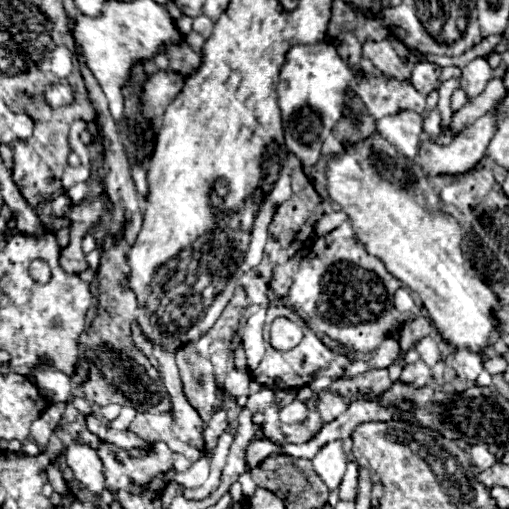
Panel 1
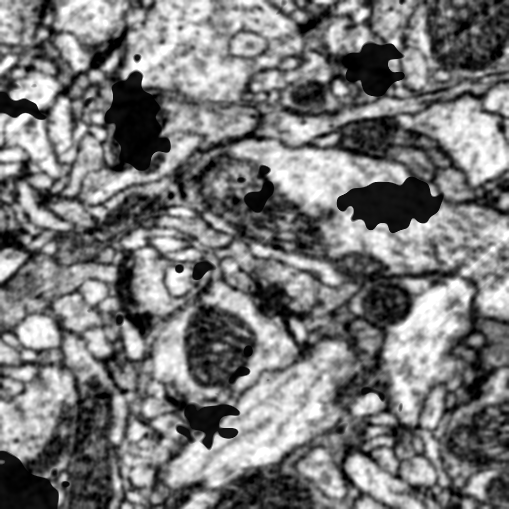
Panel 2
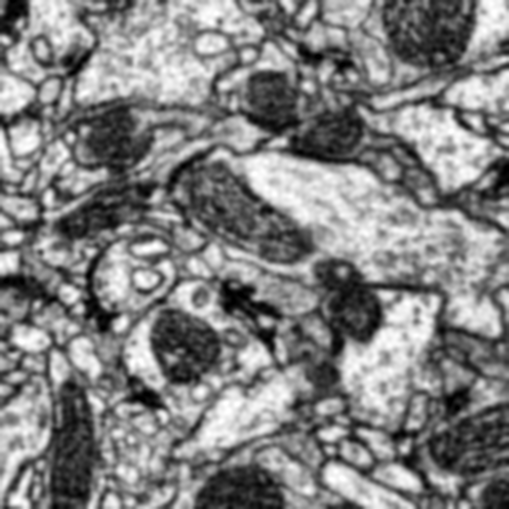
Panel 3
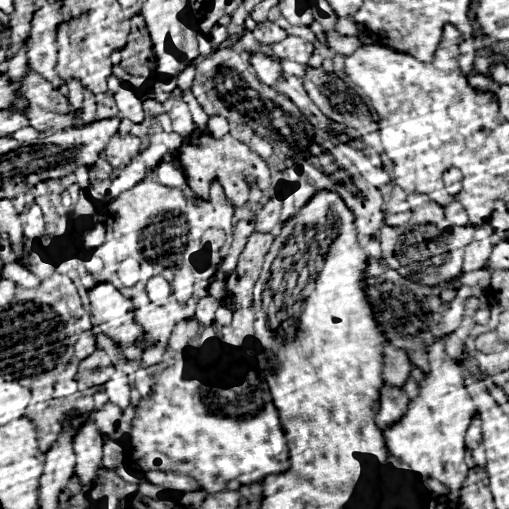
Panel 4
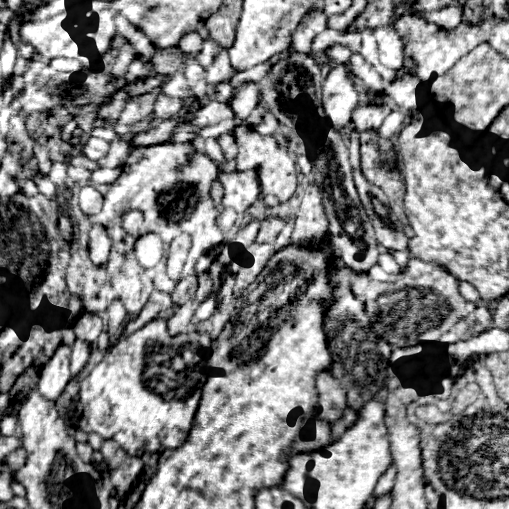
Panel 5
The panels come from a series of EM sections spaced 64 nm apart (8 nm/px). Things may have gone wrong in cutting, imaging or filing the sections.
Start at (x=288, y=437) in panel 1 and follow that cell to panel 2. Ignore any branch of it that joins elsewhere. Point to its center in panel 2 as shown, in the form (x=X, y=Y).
(x=69, y=309)

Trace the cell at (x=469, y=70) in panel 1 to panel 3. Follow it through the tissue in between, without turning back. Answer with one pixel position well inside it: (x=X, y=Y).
(x=399, y=477)

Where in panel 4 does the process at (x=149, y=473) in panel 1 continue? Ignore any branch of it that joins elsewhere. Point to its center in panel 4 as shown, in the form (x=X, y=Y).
(x=260, y=11)

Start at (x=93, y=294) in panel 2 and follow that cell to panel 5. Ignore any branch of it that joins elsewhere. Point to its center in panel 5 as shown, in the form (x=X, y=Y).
(x=245, y=99)

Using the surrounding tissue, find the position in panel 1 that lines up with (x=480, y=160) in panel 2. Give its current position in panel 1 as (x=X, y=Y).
(x=159, y=32)

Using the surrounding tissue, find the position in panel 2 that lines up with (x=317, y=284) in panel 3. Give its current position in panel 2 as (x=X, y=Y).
(x=345, y=280)

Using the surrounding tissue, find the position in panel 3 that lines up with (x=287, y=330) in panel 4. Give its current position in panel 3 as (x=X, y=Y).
(x=315, y=245)

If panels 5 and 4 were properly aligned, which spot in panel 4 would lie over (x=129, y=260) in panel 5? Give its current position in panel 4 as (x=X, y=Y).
(x=140, y=310)

